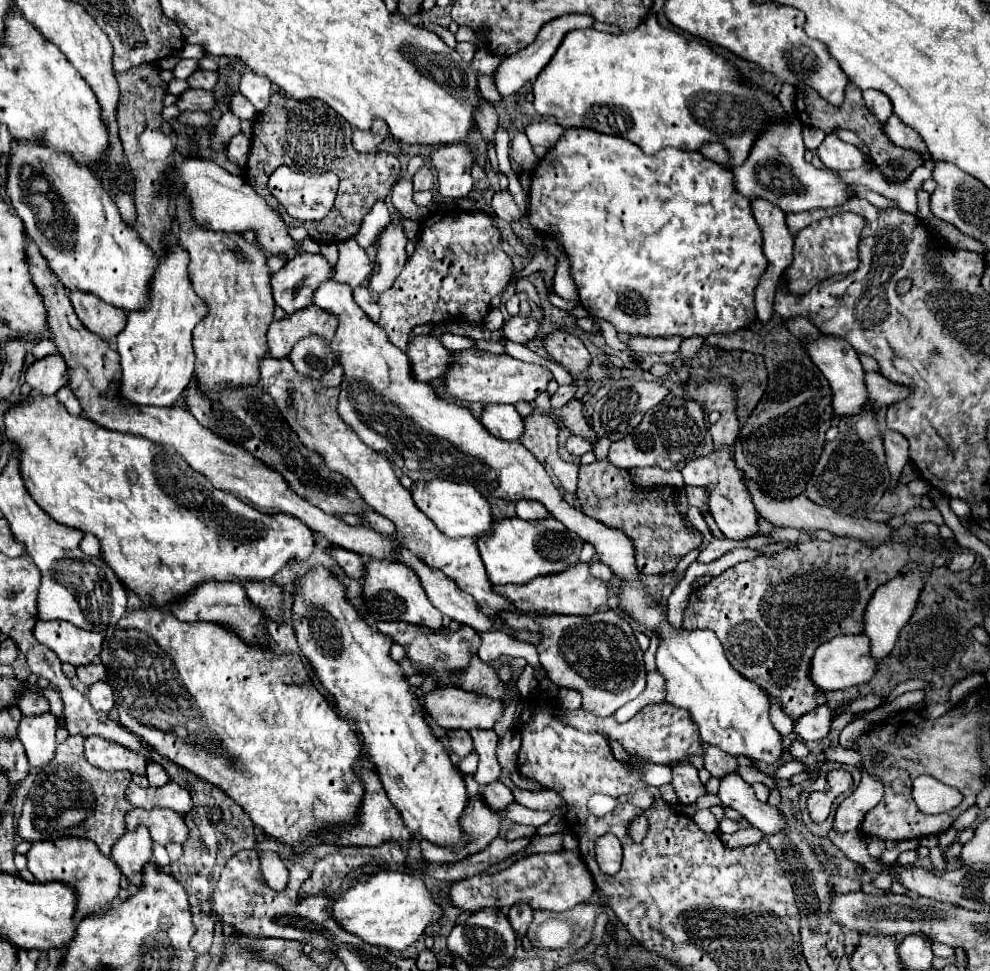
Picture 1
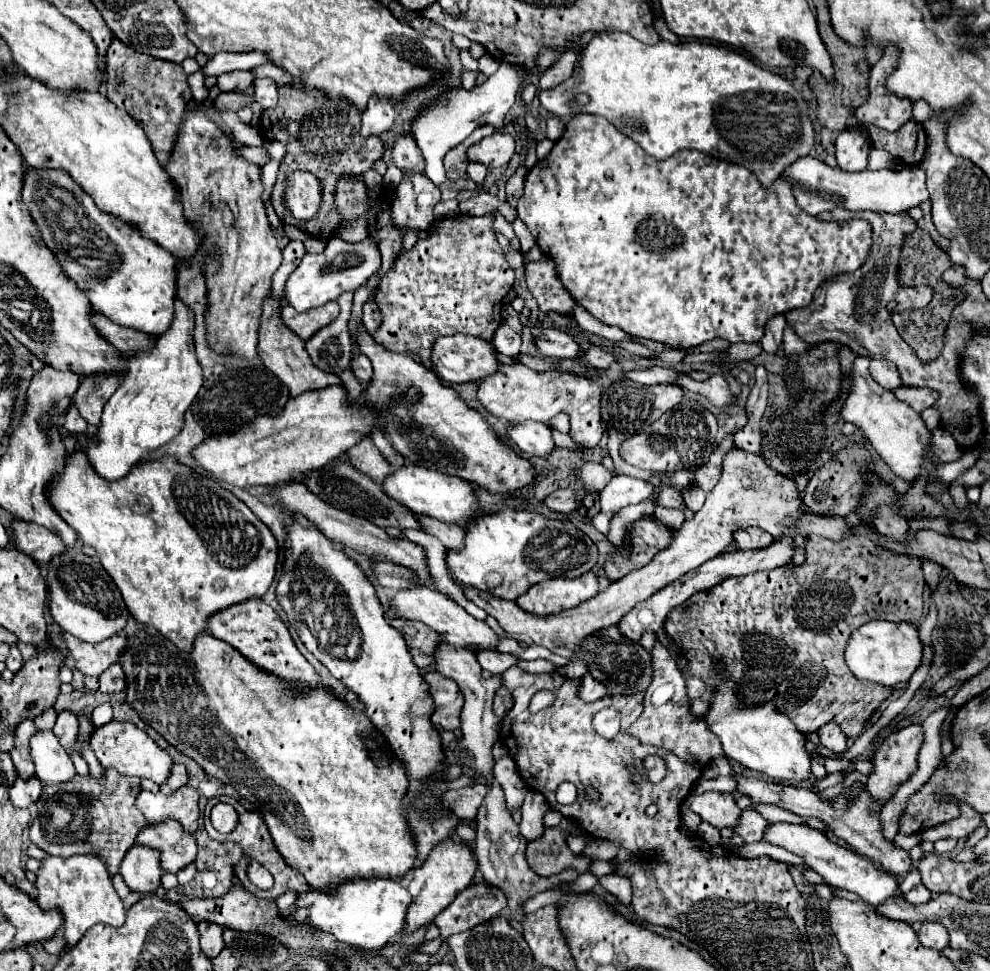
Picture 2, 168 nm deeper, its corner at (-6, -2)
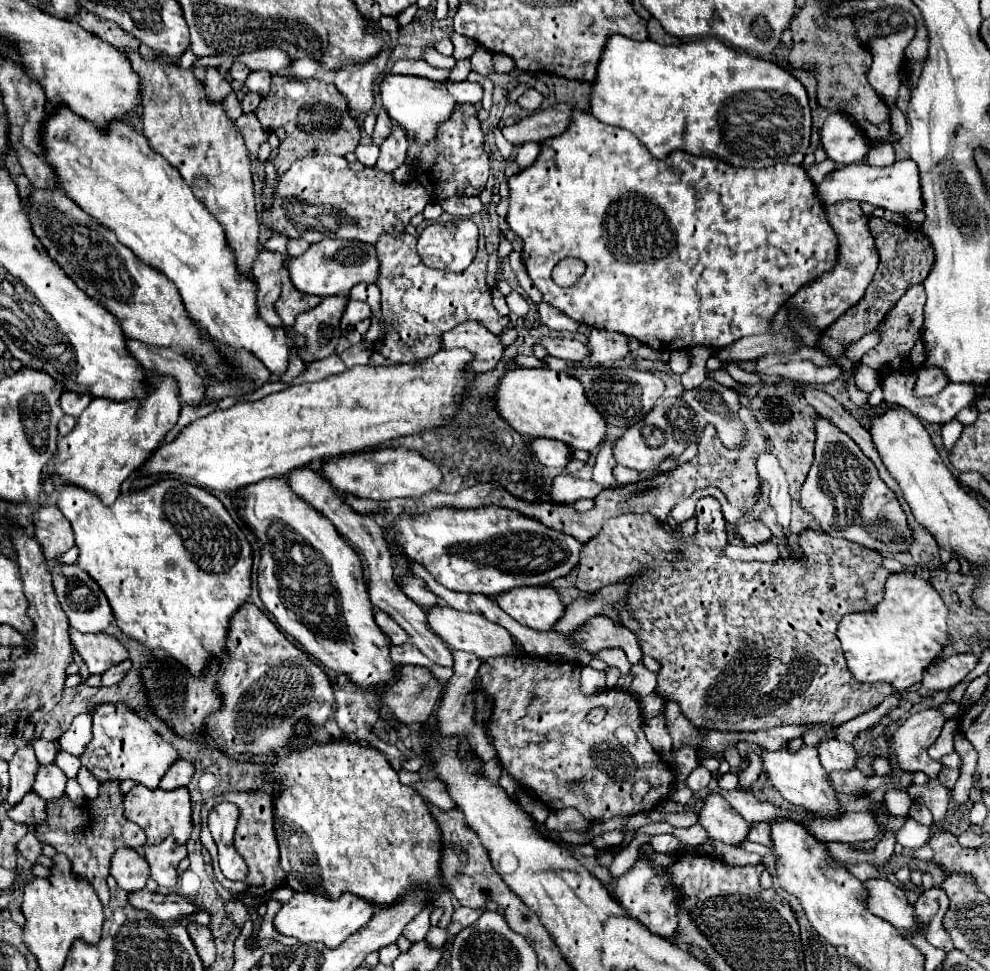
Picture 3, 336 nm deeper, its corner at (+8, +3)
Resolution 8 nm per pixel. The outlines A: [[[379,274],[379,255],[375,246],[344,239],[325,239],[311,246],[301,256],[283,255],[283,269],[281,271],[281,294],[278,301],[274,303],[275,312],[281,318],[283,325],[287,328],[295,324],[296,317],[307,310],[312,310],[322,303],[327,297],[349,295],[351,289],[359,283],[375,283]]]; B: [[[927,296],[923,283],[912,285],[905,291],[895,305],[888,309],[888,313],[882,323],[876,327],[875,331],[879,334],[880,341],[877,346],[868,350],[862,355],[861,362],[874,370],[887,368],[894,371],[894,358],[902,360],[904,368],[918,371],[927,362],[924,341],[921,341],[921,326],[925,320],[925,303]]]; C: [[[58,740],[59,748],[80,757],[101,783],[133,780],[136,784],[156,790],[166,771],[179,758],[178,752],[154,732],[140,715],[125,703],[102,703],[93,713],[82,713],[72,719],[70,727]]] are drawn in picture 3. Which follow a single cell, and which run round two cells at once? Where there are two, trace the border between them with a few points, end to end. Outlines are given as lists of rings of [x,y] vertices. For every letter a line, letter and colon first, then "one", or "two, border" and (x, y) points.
A: two, border (283, 269), (286, 270), (291, 283), (300, 292), (323, 298)
B: one
C: two, border (93, 713), (92, 736), (84, 746), (80, 756)

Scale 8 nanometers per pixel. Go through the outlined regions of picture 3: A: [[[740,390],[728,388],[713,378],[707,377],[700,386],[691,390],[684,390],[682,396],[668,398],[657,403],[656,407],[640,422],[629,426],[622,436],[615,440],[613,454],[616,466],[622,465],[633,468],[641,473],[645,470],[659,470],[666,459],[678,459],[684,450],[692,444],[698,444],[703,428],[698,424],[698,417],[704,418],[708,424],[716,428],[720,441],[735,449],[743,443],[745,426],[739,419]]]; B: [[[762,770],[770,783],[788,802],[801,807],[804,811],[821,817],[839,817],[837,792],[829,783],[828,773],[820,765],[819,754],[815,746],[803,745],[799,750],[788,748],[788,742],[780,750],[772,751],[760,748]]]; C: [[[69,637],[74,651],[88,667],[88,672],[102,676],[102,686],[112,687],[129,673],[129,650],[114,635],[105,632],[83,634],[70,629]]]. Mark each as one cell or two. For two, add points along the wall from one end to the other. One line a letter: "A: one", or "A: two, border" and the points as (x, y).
A: two, border (680, 398), (689, 407), (698, 416)
B: one
C: two, border (127, 659), (110, 665), (100, 674)

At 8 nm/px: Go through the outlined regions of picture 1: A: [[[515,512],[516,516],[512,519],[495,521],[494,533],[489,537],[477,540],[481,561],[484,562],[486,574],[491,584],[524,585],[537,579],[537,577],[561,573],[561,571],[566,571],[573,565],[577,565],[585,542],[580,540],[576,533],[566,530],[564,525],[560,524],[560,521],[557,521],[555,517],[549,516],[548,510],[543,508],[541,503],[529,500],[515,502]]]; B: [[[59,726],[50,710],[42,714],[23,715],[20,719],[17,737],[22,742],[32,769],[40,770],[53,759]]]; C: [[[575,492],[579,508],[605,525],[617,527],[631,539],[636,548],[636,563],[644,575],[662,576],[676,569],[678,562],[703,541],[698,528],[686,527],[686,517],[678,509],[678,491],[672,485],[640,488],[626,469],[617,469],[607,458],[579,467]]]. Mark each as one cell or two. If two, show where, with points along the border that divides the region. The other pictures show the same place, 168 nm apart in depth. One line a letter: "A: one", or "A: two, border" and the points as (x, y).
A: two, border (516, 516), (526, 520), (538, 520), (549, 516)
B: one
C: one

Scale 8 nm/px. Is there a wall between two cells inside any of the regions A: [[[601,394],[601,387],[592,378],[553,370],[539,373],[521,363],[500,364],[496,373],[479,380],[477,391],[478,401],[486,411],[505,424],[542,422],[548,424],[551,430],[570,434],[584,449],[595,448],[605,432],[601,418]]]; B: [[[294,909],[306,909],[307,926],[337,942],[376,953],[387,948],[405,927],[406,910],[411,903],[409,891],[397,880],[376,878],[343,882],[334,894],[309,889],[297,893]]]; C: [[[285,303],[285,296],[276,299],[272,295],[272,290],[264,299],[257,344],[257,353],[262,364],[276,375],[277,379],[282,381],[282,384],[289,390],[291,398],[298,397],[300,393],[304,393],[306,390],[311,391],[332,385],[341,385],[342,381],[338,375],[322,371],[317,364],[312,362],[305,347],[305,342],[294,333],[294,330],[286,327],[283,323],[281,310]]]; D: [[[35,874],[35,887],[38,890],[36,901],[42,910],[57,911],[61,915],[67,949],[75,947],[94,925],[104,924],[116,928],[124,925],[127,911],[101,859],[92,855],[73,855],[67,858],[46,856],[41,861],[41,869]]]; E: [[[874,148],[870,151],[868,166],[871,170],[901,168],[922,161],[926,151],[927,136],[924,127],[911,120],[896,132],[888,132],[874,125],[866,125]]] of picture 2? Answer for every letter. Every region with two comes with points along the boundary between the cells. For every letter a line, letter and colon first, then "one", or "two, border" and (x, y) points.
A: two, border (548, 423), (558, 412), (564, 412), (569, 417), (570, 433)
B: one
C: one
D: one
E: two, border (874, 148), (889, 152), (902, 164)

